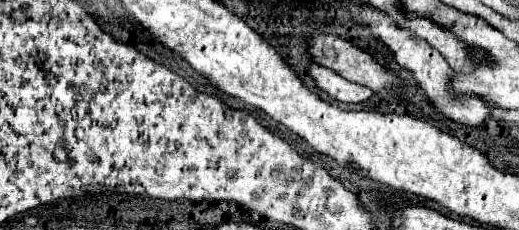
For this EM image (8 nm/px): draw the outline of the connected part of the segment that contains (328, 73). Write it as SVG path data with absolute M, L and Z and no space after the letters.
M320 64L310 66L310 76L314 78L314 82L320 90L324 90L326 94L330 94L332 98L336 98L344 104L366 102L374 94L370 88L354 84L350 80L344 80L338 72L334 72L326 66L320 66Z

